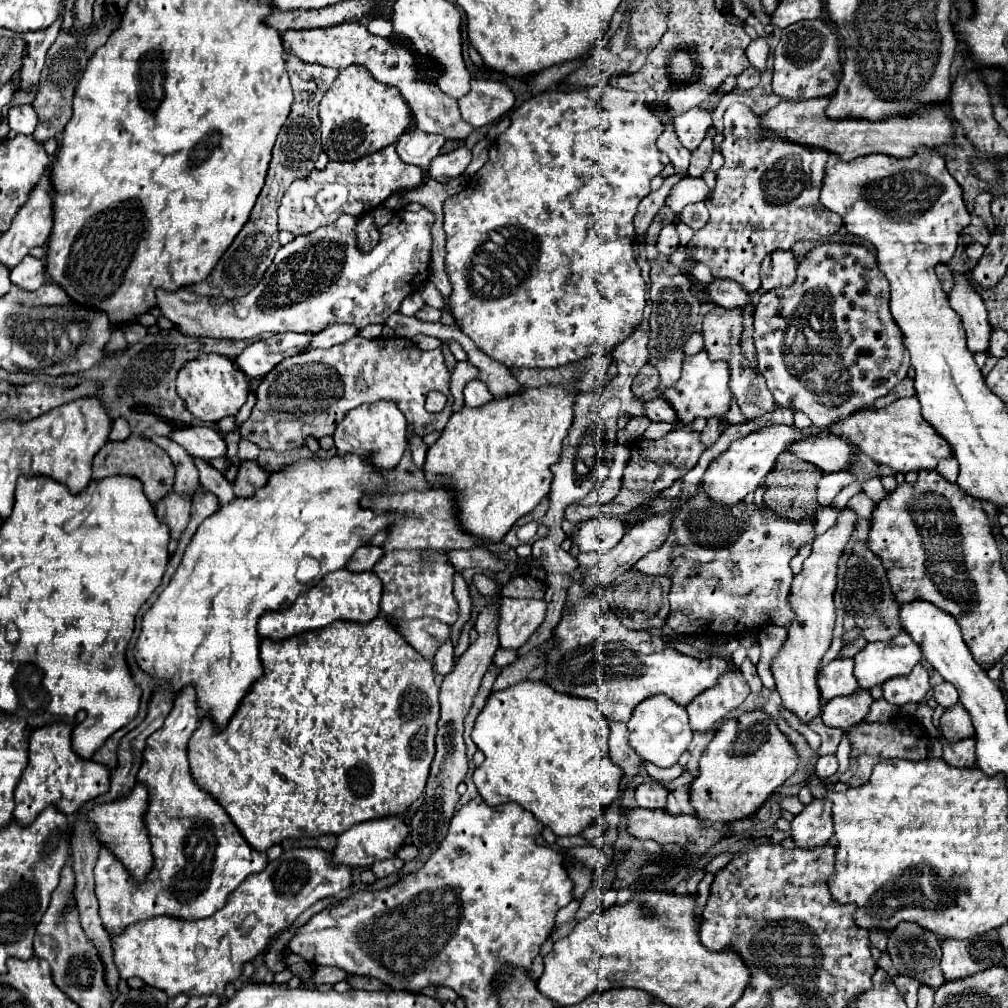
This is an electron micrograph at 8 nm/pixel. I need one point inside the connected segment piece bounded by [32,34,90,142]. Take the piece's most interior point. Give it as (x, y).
(65, 64)

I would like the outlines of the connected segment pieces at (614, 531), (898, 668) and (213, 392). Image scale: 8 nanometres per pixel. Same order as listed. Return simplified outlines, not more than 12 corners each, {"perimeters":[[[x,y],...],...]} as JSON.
{"perimeters":[[[616,518],[580,524],[574,542],[580,552],[610,552],[624,524]],[[916,642],[866,644],[854,656],[862,690],[906,676],[922,660]],[[218,354],[188,362],[176,384],[202,422],[236,416],[244,374]]]}

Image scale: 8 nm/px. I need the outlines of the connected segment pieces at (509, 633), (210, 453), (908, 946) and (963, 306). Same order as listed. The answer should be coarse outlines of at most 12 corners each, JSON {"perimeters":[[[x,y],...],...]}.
{"perimeters":[[[500,598],[500,648],[520,648],[542,624],[544,600]],[[208,426],[174,428],[168,438],[194,458],[226,454],[226,442]],[[904,922],[888,954],[904,976],[934,990],[946,982],[940,940]],[[962,274],[948,298],[970,352],[988,352],[992,326]]]}

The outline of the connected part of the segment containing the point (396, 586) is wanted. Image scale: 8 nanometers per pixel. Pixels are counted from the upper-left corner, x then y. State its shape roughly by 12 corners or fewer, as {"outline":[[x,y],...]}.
{"outline":[[384,552],[380,608],[454,624],[444,552]]}

